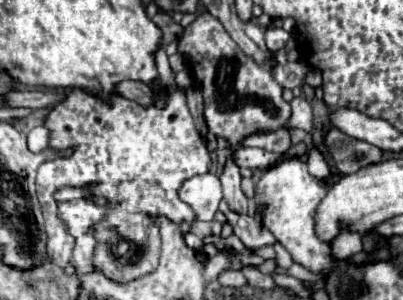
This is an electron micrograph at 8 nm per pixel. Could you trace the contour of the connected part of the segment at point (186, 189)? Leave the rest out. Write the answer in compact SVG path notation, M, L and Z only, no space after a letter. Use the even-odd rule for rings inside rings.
M208 172L184 180L184 184L178 190L178 196L194 210L198 220L212 220L222 200L222 186L218 176Z

